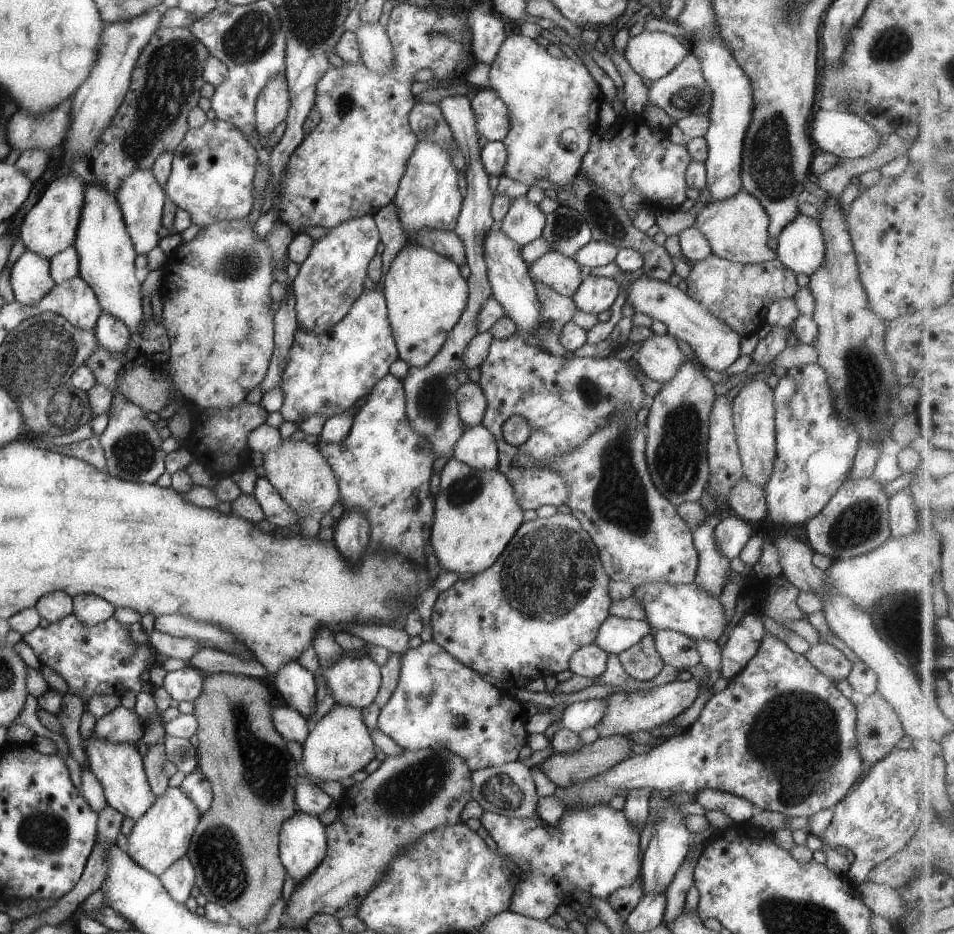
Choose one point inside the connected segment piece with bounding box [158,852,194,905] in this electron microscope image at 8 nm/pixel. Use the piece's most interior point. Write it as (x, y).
(178, 879)

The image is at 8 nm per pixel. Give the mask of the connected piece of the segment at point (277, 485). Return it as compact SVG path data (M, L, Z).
M283 439L277 448L265 453L262 467L269 484L300 517L330 511L339 496L334 472L312 443Z

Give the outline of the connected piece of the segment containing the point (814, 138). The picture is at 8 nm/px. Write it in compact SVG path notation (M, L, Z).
M841 108L834 110L818 109L809 124L811 142L816 151L825 151L834 154L839 159L858 159L868 155L880 141L880 136L869 124L865 123L862 116Z

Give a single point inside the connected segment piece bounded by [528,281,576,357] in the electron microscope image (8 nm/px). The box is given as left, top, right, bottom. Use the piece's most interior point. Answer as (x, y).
(555, 310)

